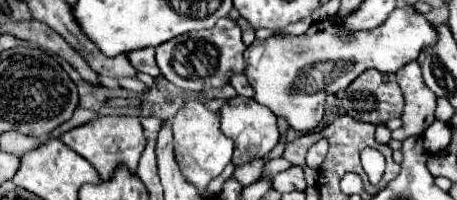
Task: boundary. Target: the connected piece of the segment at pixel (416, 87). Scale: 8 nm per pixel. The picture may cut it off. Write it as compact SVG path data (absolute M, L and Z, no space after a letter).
M417 61L407 63L403 69L399 69L397 73L397 83L403 89L405 95L405 109L401 115L403 125L393 131L393 139L407 139L409 135L415 133L415 115L421 115L421 93L423 93L423 77L421 77L421 69Z

